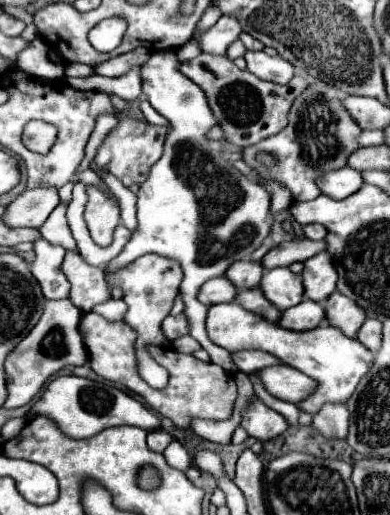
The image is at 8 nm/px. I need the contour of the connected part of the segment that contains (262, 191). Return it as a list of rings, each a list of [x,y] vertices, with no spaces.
[[[174,50],[152,52],[148,62],[142,64],[142,90],[146,92],[152,108],[170,122],[170,132],[166,134],[162,158],[152,166],[148,180],[136,194],[138,228],[132,232],[130,242],[122,248],[122,252],[108,262],[108,268],[122,268],[150,252],[178,260],[184,270],[180,298],[190,324],[190,336],[200,342],[214,364],[222,366],[226,372],[236,372],[230,354],[210,342],[206,334],[208,308],[196,300],[196,294],[206,280],[224,276],[232,262],[248,260],[248,256],[268,236],[270,224],[266,224],[266,216],[270,208],[270,194],[264,186],[246,178],[228,160],[224,160],[220,150],[214,148],[212,158],[212,142],[206,134],[218,122],[202,90],[180,74],[178,64]]]

